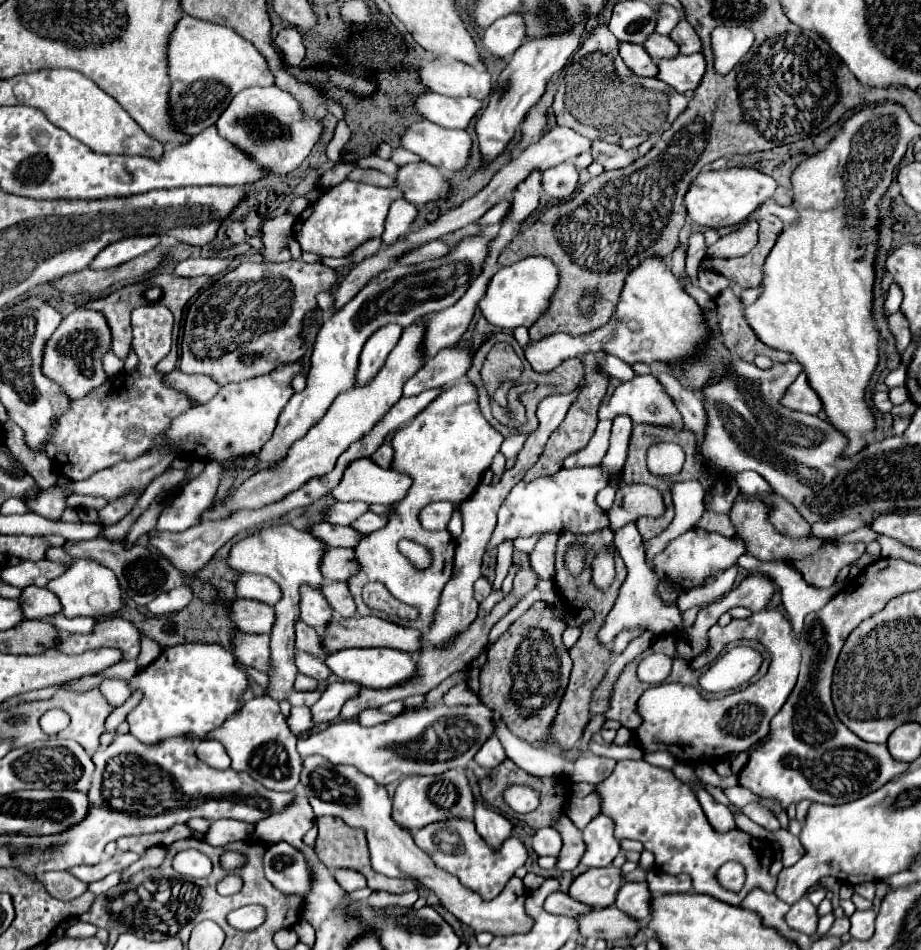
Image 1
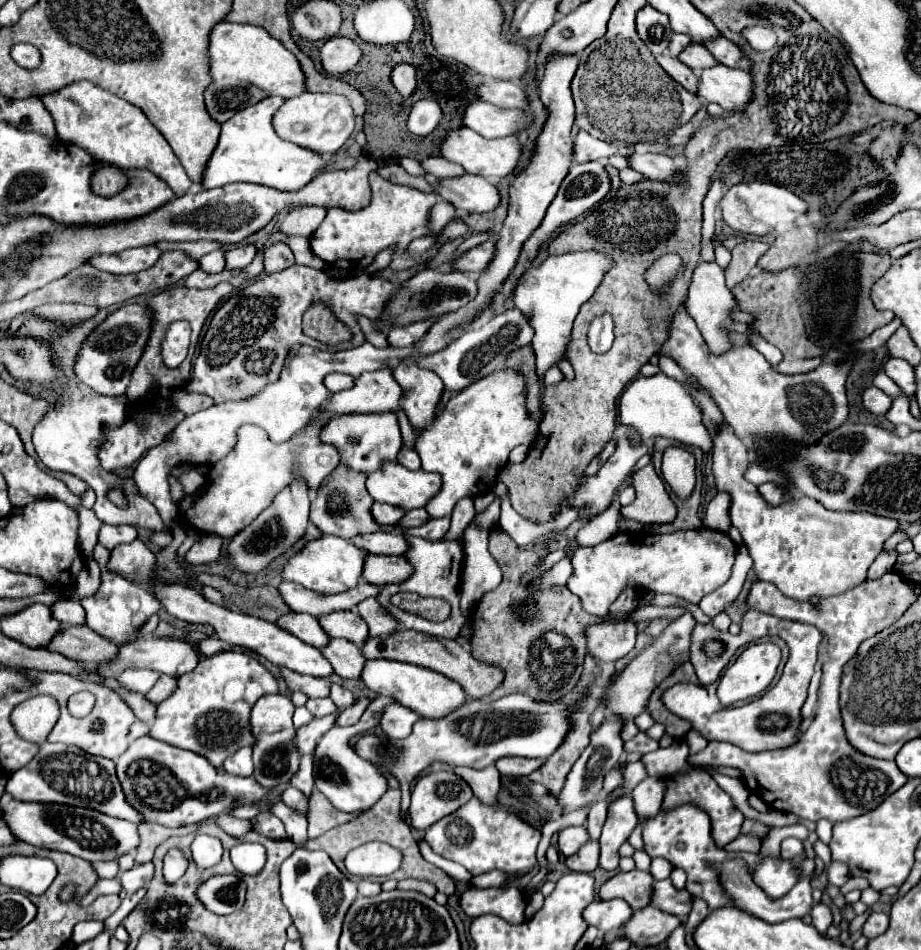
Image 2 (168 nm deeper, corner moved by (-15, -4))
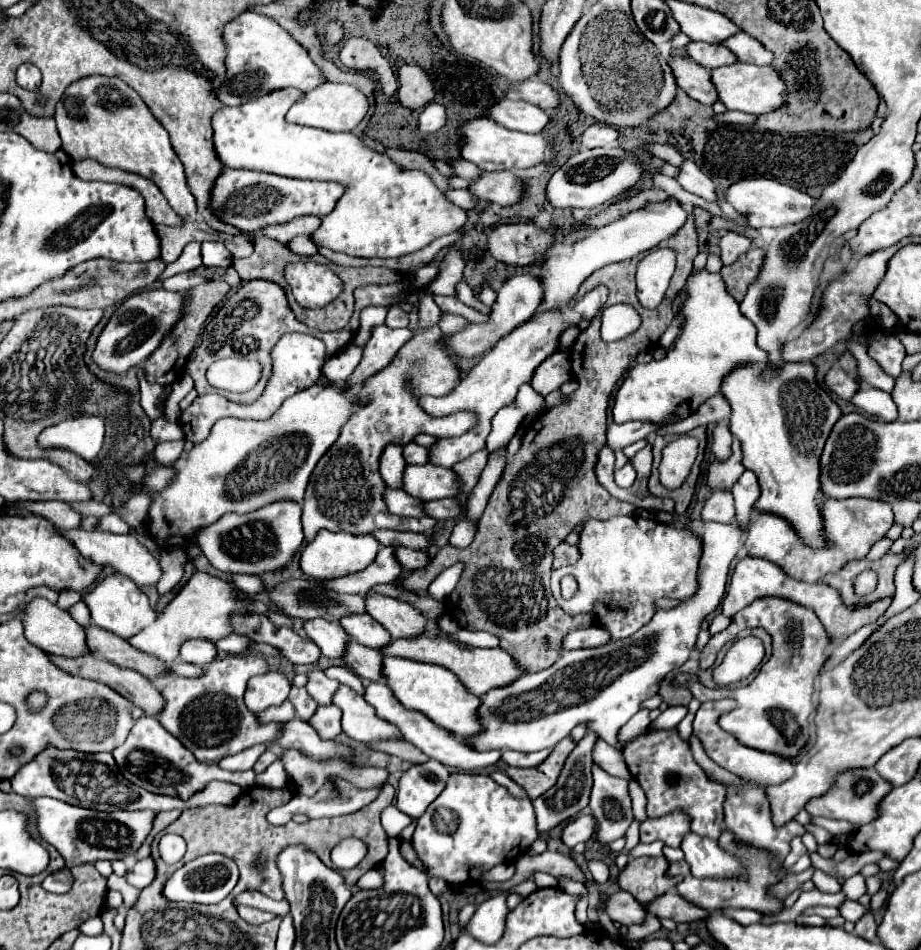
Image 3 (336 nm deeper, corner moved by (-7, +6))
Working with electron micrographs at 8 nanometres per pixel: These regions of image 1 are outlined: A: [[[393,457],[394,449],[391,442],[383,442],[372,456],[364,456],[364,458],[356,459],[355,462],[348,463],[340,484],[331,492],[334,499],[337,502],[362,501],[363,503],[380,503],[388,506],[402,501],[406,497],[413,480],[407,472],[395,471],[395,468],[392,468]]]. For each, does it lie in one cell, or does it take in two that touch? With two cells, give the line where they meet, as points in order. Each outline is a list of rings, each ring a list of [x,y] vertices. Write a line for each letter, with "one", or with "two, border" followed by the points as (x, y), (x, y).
A: two, border (371, 456), (381, 466), (391, 468)

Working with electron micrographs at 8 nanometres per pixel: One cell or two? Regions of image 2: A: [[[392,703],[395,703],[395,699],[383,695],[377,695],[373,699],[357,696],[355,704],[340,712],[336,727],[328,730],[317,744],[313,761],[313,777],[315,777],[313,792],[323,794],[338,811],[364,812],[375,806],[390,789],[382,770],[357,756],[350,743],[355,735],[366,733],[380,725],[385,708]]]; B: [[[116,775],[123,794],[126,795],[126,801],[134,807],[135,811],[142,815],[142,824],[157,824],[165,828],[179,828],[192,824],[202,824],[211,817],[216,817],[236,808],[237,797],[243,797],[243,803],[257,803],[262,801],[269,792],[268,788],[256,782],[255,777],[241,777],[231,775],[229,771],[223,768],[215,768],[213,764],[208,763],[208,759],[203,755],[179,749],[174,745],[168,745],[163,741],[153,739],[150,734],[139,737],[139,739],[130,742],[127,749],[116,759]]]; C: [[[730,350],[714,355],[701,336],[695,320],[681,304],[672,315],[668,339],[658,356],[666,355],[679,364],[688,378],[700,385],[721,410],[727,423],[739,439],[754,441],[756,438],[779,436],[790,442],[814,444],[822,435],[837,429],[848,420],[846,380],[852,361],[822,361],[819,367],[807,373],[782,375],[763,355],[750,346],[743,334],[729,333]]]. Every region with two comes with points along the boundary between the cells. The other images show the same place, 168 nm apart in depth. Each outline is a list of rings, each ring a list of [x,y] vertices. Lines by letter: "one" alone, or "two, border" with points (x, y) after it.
A: two, border (372, 699), (356, 722), (350, 725), (336, 726)
B: one
C: one

